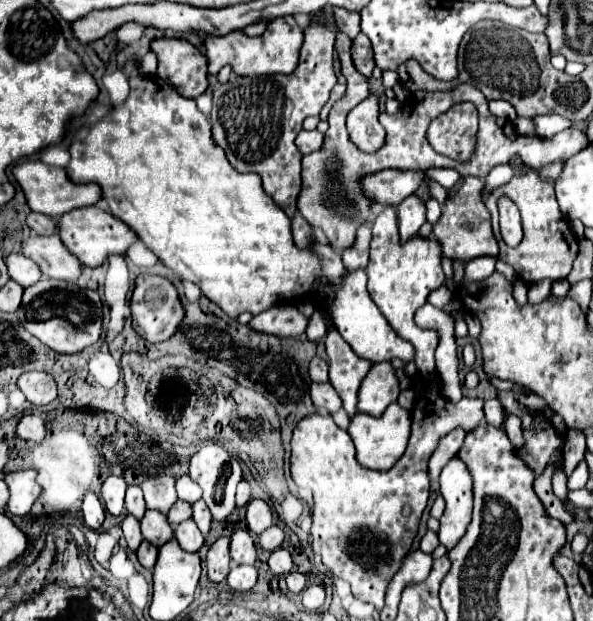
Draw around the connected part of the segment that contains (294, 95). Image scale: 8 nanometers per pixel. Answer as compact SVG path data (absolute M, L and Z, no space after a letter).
M326 17L310 23L304 29L304 43L300 63L290 75L260 75L240 77L230 75L228 83L214 89L212 103L212 139L224 149L230 165L240 173L258 173L264 191L278 203L278 207L292 219L296 213L296 197L300 193L300 159L302 153L294 145L302 129L302 121L318 115L332 87L336 75L332 69L334 55L334 23Z

